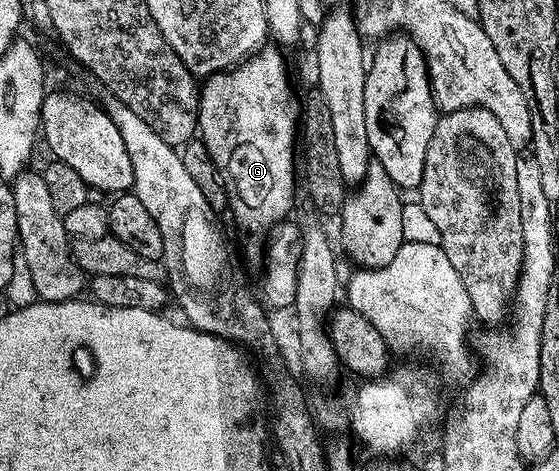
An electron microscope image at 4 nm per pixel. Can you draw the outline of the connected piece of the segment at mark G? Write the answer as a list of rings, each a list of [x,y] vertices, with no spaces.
[[[264,45],[253,55],[247,56],[243,62],[232,67],[230,71],[219,71],[215,75],[206,76],[199,92],[199,129],[204,145],[209,149],[209,157],[217,165],[221,173],[223,183],[227,187],[227,201],[229,204],[229,215],[235,218],[235,223],[243,231],[248,231],[251,235],[266,236],[272,227],[284,222],[291,211],[291,206],[295,203],[295,179],[297,183],[297,132],[301,127],[301,107],[295,103],[295,95],[291,92],[291,79],[287,76],[287,63],[283,60],[284,52],[275,45]]]

